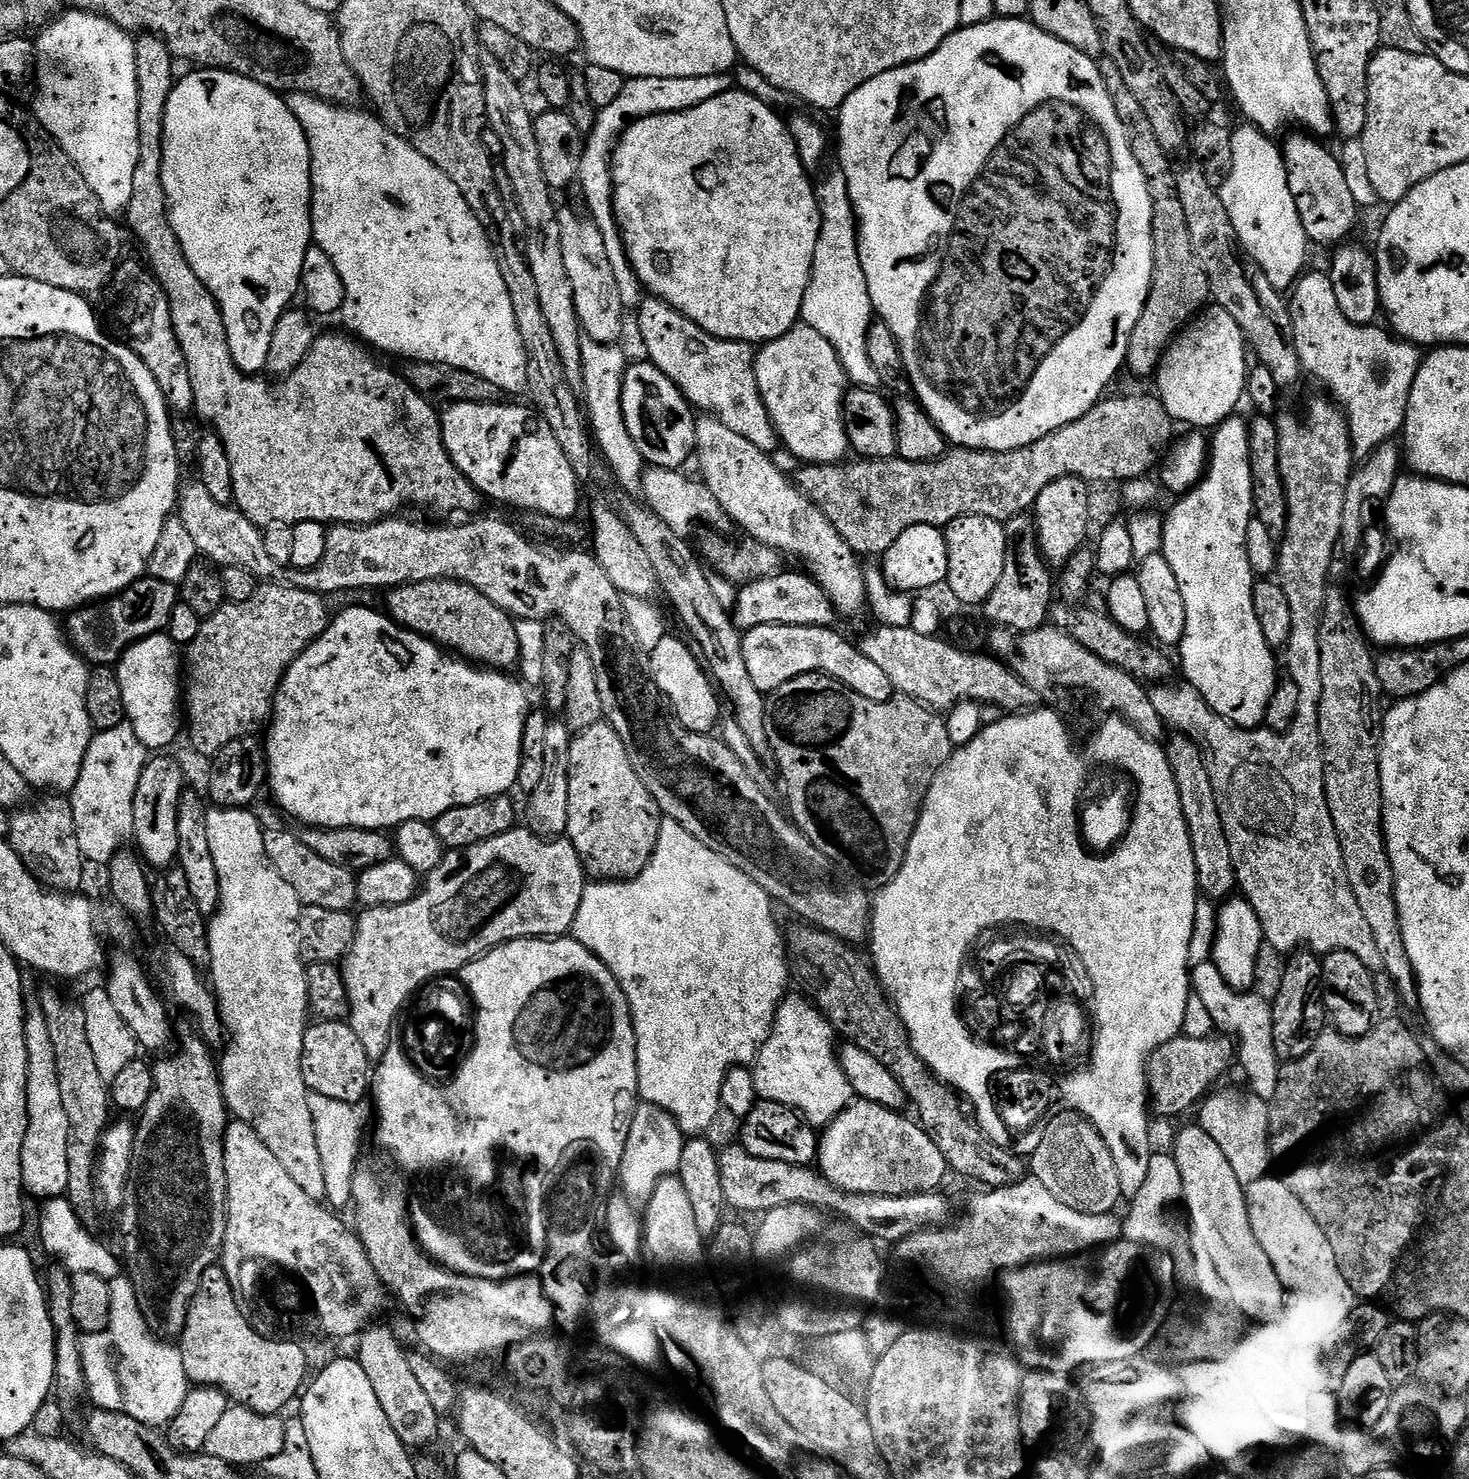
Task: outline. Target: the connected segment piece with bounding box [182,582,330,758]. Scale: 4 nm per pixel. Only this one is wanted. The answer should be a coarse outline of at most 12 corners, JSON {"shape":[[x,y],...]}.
{"shape":[[264,582],[186,648],[186,732],[211,758],[271,721],[328,629],[319,592]]}

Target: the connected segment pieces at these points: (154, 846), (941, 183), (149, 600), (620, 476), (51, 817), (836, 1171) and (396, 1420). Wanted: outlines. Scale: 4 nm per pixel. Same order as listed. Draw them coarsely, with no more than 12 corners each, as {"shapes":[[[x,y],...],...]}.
{"shapes":[[[148,760],[134,794],[131,839],[149,869],[178,861],[184,768]],[[956,29],[838,110],[949,445],[1125,367],[1146,174],[1097,61]],[[145,575],[67,613],[89,665],[167,629],[177,585]],[[585,339],[592,439],[625,493],[641,491],[646,461],[623,414],[620,346]],[[71,802],[11,813],[7,841],[53,892],[76,894],[86,861]],[[859,1098],[820,1136],[850,1194],[935,1192],[950,1169],[915,1119]],[[369,1326],[358,1359],[409,1450],[442,1418],[388,1328]]]}

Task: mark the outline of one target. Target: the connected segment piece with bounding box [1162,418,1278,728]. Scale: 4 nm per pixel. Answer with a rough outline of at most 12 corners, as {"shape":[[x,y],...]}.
{"shape":[[1248,424],[1211,433],[1164,522],[1183,679],[1258,728],[1277,653],[1246,558]]}

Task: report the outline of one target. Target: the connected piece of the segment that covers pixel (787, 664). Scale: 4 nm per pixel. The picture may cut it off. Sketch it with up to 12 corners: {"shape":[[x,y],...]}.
{"shape":[[754,626],[742,635],[765,694],[811,672],[870,702],[890,678],[835,627]]}

